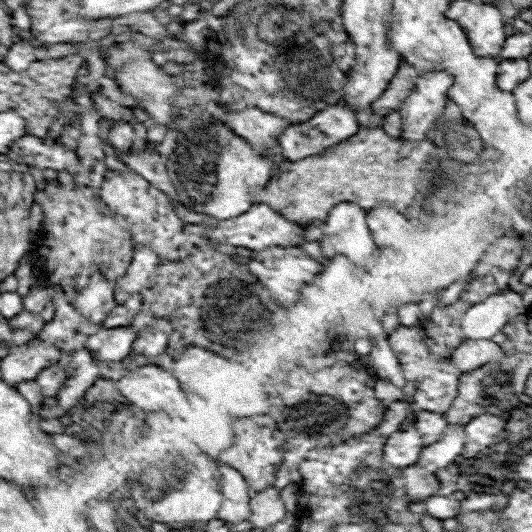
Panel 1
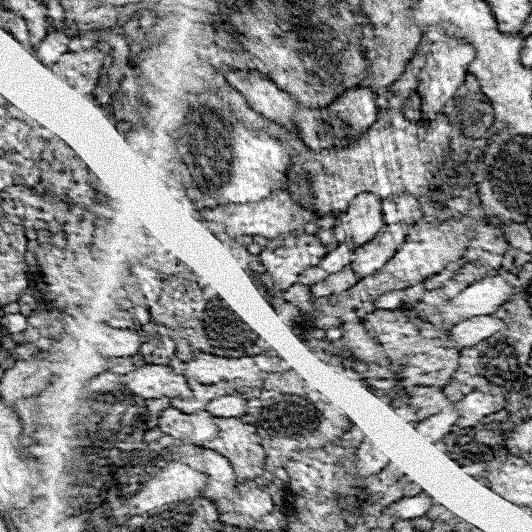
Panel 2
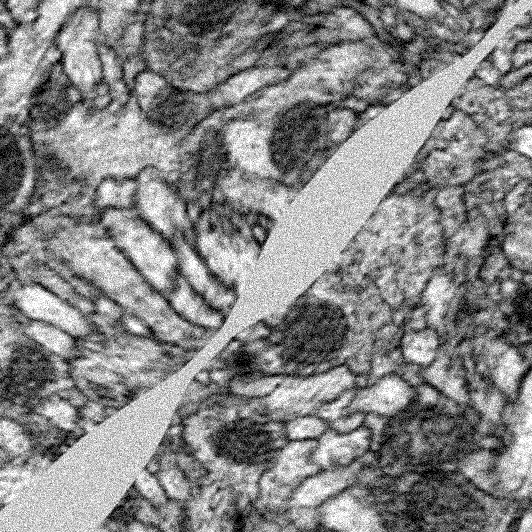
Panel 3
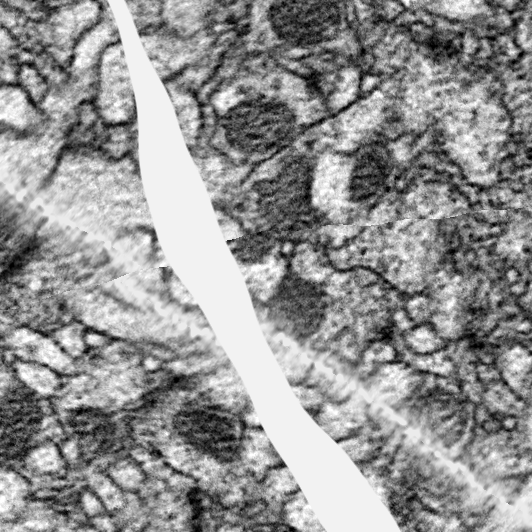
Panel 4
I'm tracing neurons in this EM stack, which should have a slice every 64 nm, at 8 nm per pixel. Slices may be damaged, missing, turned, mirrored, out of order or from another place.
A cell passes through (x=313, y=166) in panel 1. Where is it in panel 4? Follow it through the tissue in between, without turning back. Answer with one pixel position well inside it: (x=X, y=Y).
(x=87, y=192)

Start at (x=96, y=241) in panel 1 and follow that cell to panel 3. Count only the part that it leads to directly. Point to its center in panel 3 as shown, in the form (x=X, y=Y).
(x=469, y=238)

